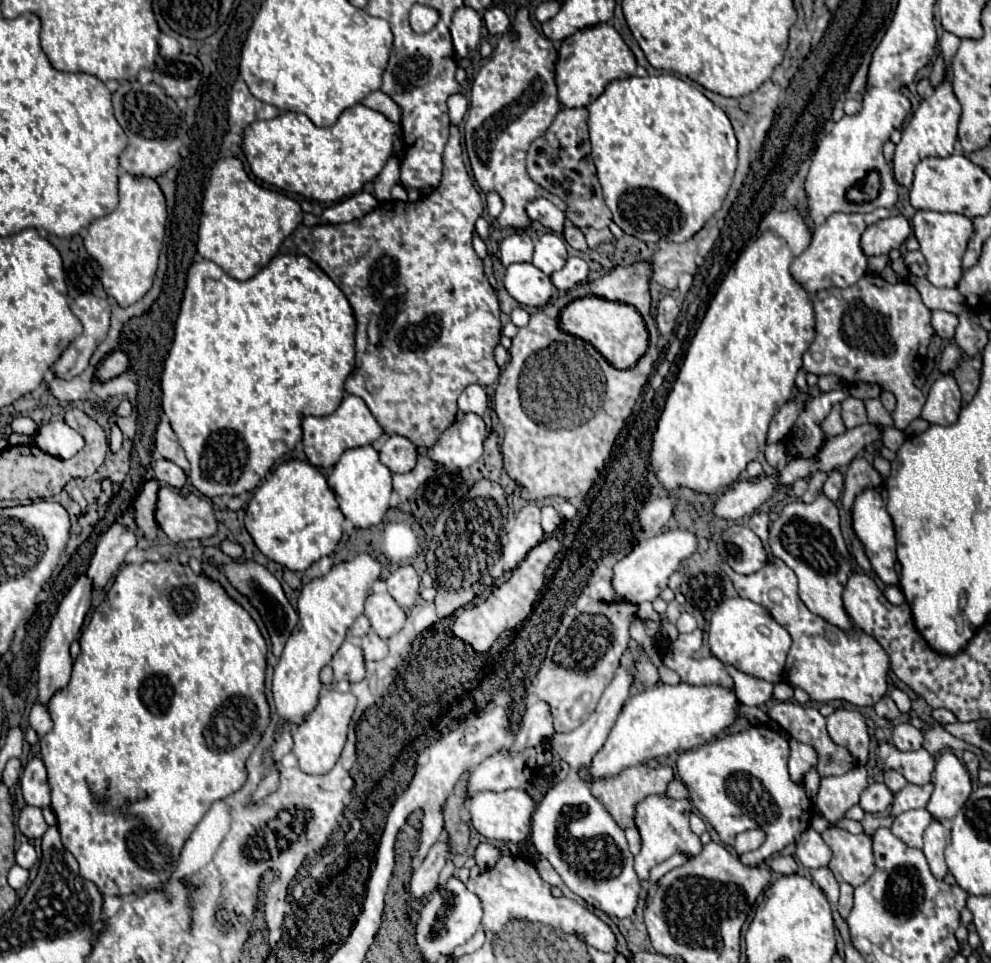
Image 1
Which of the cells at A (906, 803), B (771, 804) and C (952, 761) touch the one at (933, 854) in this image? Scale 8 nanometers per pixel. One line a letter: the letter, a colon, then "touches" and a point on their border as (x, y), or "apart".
A: apart
B: apart
C: touches (941, 821)

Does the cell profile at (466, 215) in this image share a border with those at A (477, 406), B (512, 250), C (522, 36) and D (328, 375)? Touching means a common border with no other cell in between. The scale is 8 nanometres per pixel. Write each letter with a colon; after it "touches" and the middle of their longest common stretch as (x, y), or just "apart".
A: touches (462, 392)
B: apart
C: touches (463, 147)
D: touches (346, 299)

